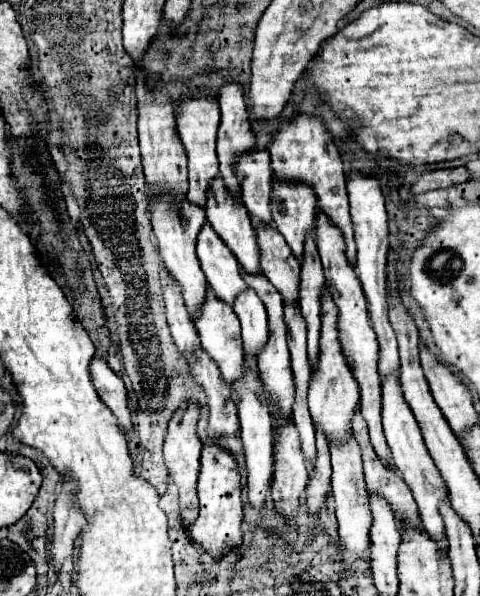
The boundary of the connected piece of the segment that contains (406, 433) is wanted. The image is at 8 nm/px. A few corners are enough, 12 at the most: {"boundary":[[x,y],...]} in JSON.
{"boundary":[[398,375],[382,383],[382,427],[424,531],[444,543],[448,489]]}

